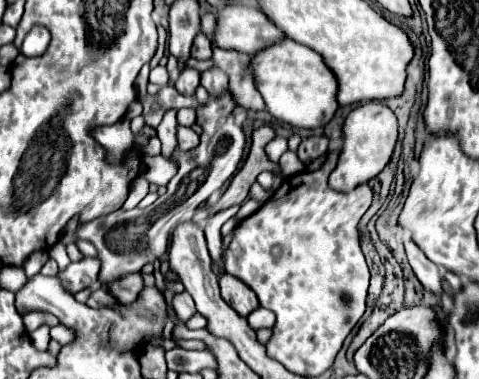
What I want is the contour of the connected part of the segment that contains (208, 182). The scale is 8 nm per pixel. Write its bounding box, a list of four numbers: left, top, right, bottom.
[78,84,246,288]

